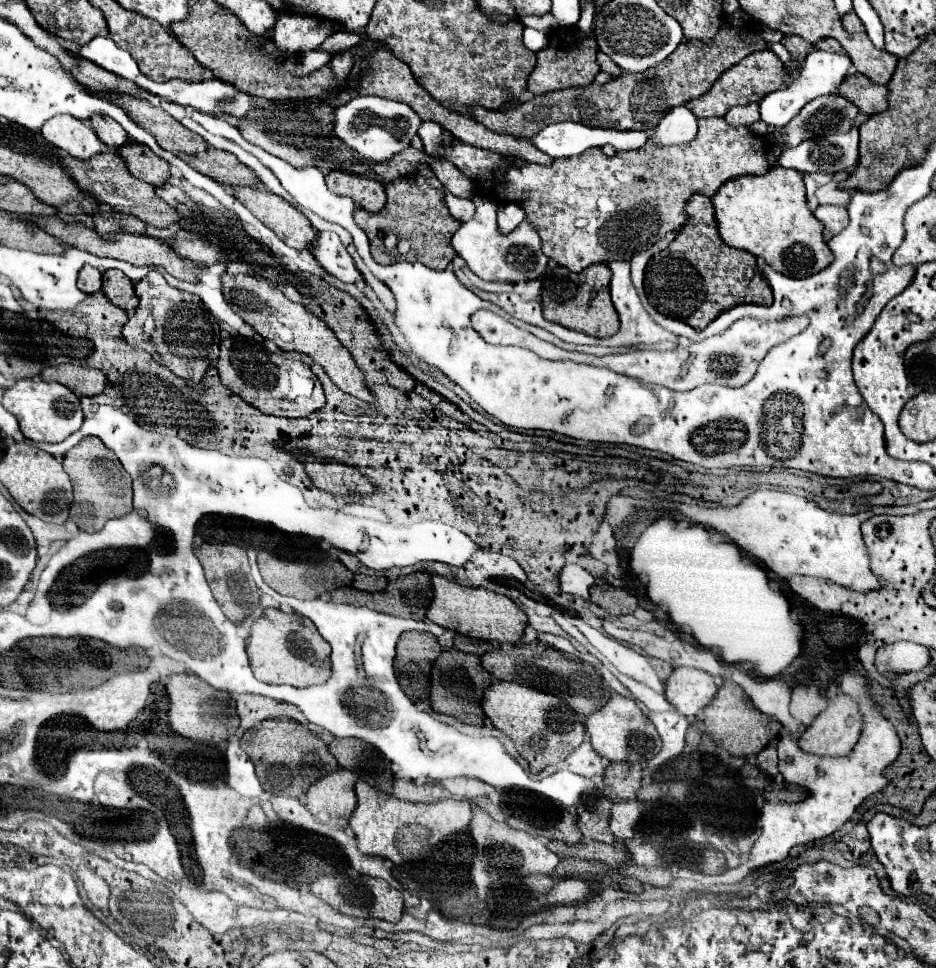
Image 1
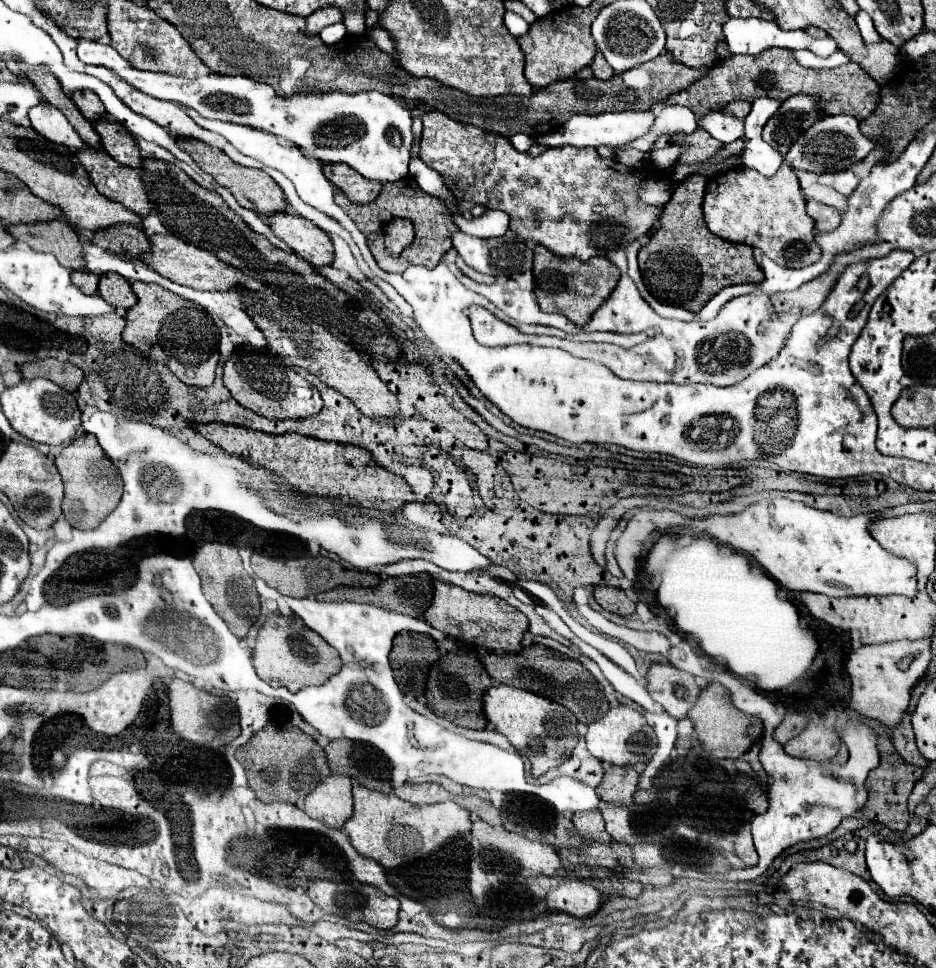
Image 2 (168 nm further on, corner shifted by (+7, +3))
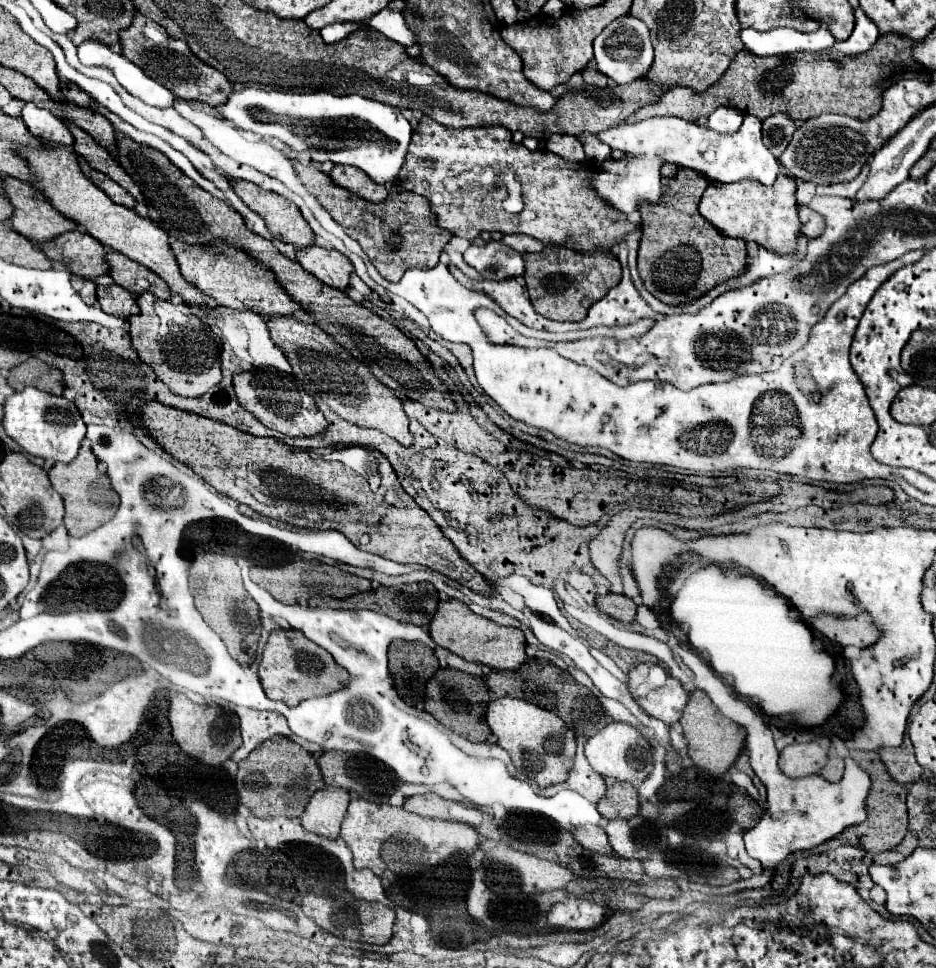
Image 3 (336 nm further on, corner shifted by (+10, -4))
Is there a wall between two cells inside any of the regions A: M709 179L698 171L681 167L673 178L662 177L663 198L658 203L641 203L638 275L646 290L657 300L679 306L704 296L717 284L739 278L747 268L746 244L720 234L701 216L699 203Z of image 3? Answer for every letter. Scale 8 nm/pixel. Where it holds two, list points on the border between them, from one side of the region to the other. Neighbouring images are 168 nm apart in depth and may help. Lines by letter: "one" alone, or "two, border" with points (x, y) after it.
A: one

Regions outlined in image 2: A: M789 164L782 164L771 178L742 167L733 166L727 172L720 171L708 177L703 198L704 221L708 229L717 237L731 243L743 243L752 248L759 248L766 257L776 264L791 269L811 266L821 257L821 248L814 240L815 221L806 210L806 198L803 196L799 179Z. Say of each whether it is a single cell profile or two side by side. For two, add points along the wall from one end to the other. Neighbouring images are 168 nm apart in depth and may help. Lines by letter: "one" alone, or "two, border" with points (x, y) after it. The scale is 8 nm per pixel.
A: one

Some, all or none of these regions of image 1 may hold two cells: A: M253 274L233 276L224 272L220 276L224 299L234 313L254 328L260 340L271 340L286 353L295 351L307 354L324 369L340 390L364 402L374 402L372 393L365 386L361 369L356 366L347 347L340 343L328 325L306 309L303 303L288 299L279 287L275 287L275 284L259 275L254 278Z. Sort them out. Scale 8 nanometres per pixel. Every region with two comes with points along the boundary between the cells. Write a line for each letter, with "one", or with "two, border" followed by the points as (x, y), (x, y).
A: one

